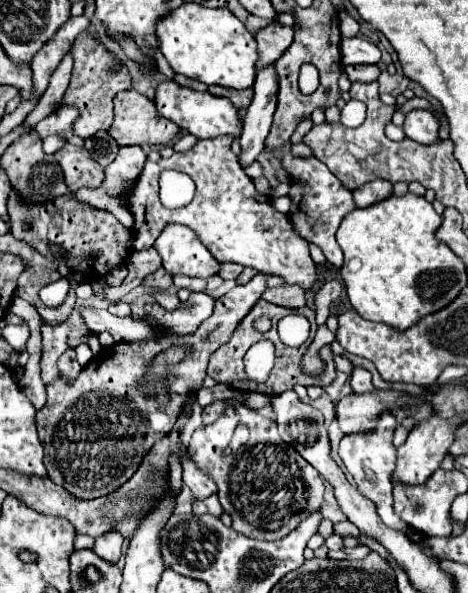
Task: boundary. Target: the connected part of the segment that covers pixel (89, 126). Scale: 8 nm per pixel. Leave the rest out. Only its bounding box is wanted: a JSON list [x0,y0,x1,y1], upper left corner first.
[60,33,132,135]

